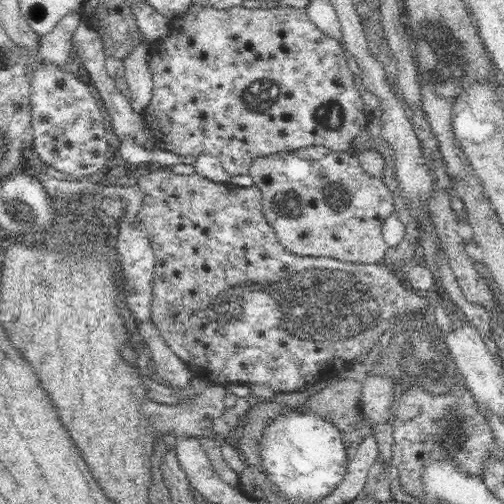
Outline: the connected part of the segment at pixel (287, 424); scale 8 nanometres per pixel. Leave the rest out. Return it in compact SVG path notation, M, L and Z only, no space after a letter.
M290 410L270 422L260 440L264 477L288 502L318 502L326 498L342 481L348 460L340 432L329 420L317 414Z

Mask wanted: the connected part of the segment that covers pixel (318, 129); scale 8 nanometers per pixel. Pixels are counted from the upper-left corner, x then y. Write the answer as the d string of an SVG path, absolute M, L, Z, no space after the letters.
M192 2L182 16L175 16L170 20L168 27L171 28L170 34L151 48L153 96L142 117L152 129L154 138L161 143L161 148L180 158L208 153L221 160L230 176L250 174L250 162L256 160L258 156L296 151L313 145L323 145L332 151L351 152L352 142L358 136L358 132L371 120L361 96L362 92L356 88L355 78L348 68L343 43L318 29L310 20L307 7L272 6L268 8L267 6L250 9L240 5L228 9L217 9Z

